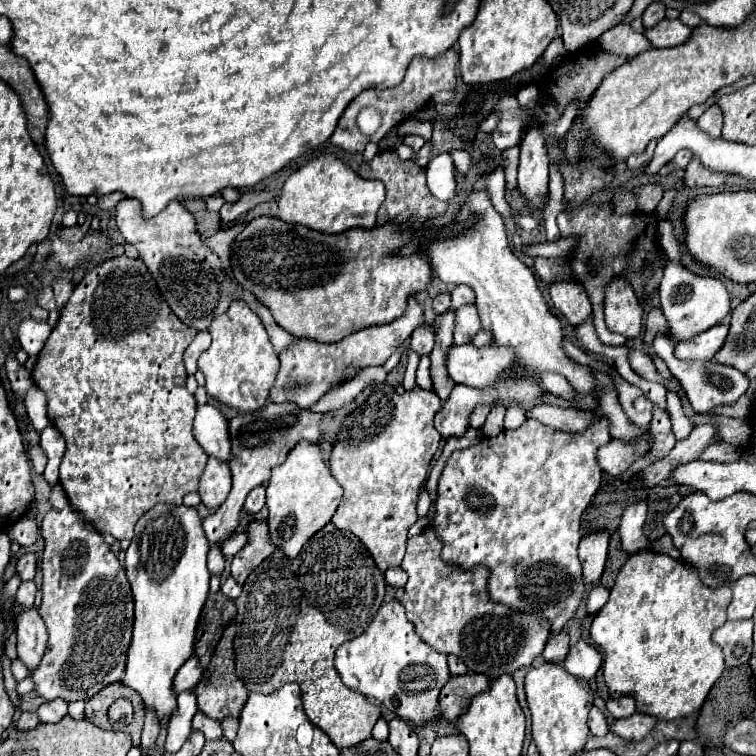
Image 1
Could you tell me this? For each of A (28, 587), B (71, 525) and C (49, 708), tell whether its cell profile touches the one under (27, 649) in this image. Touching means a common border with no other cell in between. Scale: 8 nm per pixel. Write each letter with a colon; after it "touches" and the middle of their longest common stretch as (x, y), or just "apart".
A: touches (25, 609)
B: touches (47, 641)
C: apart

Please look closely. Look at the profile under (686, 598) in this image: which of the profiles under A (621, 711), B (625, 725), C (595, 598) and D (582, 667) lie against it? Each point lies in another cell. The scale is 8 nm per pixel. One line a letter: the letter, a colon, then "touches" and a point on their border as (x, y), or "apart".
A: touches (628, 695)
B: touches (647, 714)
C: touches (605, 603)
D: touches (601, 654)

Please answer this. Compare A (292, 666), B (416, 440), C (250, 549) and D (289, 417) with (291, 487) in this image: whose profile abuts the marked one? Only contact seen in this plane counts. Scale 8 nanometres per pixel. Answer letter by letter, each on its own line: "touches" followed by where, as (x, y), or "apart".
A: touches (303, 545)
B: touches (339, 484)
C: touches (269, 535)
D: touches (288, 454)

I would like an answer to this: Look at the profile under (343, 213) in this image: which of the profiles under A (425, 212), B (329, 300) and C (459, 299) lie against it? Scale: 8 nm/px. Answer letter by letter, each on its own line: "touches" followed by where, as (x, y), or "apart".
A: touches (384, 192)
B: touches (320, 230)
C: apart

